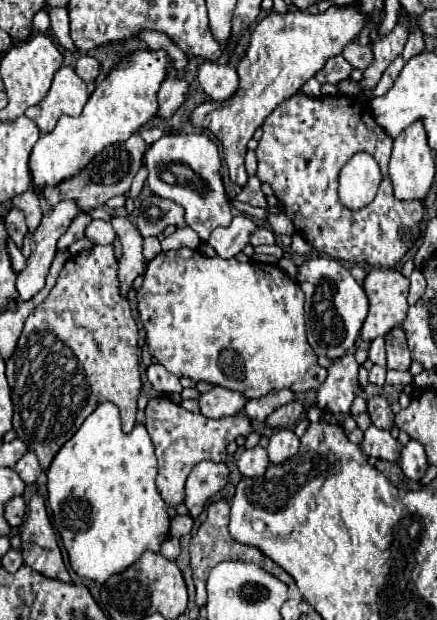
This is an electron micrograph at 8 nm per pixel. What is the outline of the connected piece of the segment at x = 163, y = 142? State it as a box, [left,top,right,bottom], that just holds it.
[144,134,232,240]

